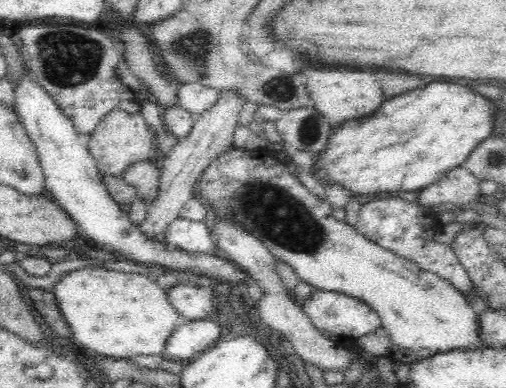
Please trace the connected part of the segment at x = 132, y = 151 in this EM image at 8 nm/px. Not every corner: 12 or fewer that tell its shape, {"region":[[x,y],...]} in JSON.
{"region":[[113,108],[84,138],[103,175],[153,159],[146,110]]}

